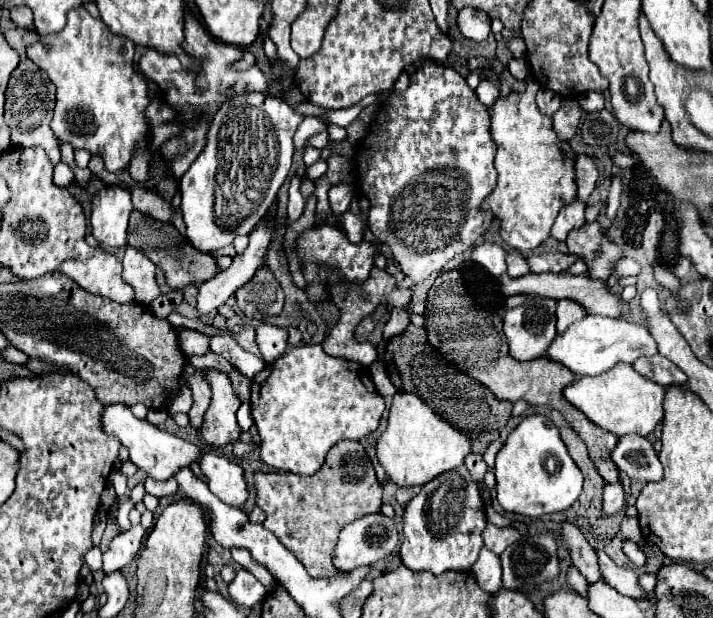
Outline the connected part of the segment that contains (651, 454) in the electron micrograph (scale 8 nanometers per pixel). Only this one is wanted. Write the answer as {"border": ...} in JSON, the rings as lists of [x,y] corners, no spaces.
{"border":[[[637,433],[619,437],[619,443],[615,445],[611,459],[619,467],[619,471],[629,475],[631,479],[637,479],[641,483],[661,481],[663,475],[661,461],[651,441]]]}

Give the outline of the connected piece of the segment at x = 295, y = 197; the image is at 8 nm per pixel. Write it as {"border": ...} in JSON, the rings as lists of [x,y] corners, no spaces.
{"border":[[[296,173],[290,177],[290,187],[288,189],[287,216],[288,223],[296,221],[303,213],[306,199],[300,194],[299,188],[302,178]]]}

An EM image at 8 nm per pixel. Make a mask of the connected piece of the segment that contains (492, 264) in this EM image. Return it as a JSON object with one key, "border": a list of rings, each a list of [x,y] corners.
{"border":[[[481,243],[477,247],[473,247],[471,251],[471,259],[477,261],[479,265],[483,265],[493,277],[499,277],[501,273],[507,271],[505,265],[505,249],[495,245],[495,243]]]}

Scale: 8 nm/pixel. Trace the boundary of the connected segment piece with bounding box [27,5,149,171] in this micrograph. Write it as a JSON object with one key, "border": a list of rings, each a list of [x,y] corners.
{"border":[[[81,5],[67,13],[67,25],[59,35],[41,35],[27,47],[27,57],[47,71],[57,87],[57,103],[51,129],[61,143],[87,149],[105,159],[109,171],[119,171],[131,163],[131,151],[139,137],[149,137],[149,123],[143,115],[147,107],[147,81],[133,69],[135,45],[131,39],[113,35],[101,19],[93,19]]]}

